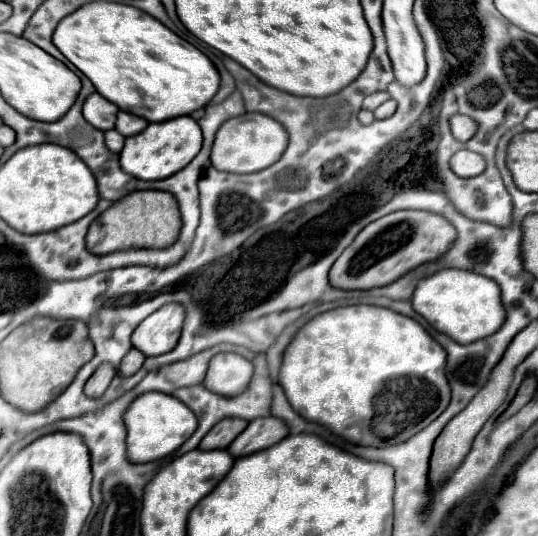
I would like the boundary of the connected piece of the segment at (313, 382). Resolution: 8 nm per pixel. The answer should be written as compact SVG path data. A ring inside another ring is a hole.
M342 306L312 318L294 336L284 352L280 386L292 408L310 422L332 426L338 434L360 446L388 448L416 436L432 424L450 404L444 348L412 318L380 306ZM386 398L386 404L378 400Z

